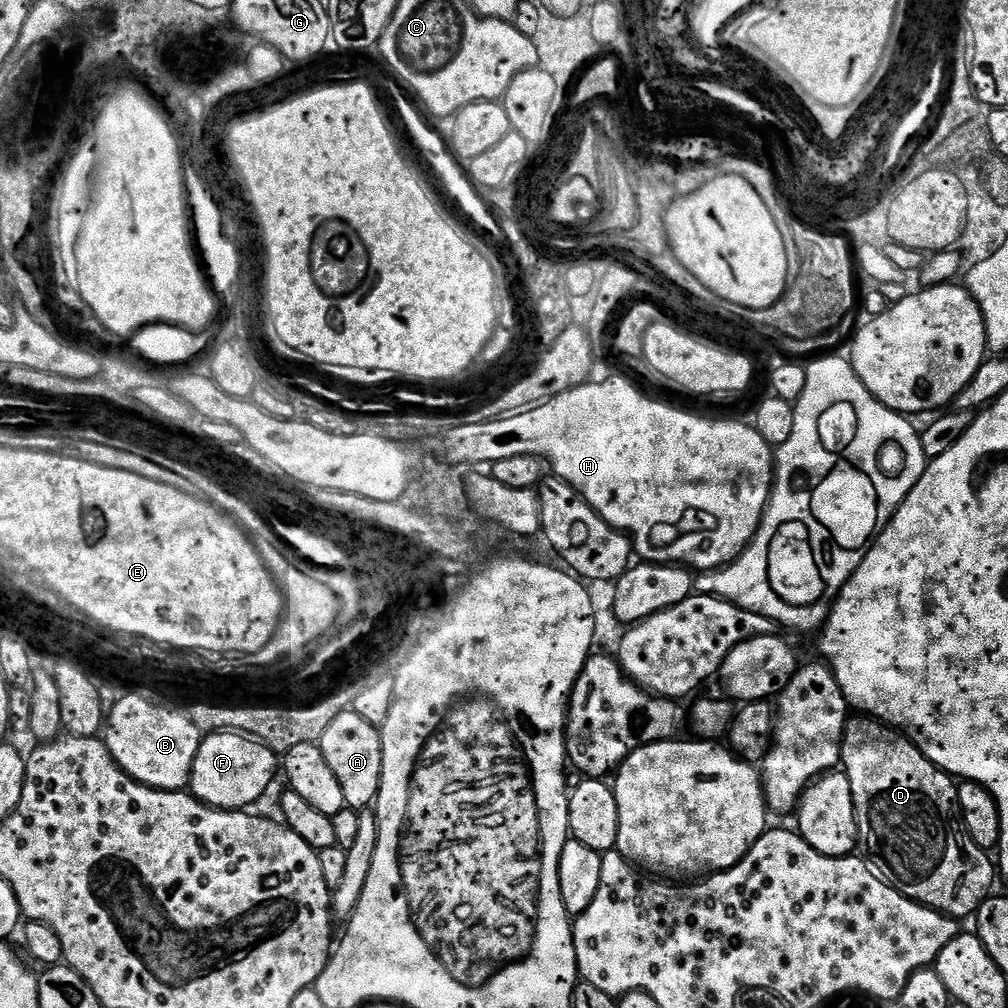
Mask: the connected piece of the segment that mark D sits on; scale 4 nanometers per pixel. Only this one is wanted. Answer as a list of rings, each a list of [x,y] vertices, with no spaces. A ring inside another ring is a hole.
[[[856,714],[849,719],[844,726],[844,740],[840,744],[840,759],[842,761],[842,771],[848,777],[850,790],[854,798],[854,810],[856,811],[856,830],[859,843],[865,848],[867,859],[871,867],[882,877],[885,884],[889,884],[894,890],[898,890],[906,898],[914,902],[926,905],[936,912],[941,912],[943,916],[961,918],[960,916],[975,917],[976,912],[984,905],[985,900],[993,895],[992,883],[998,880],[998,868],[985,849],[980,848],[974,838],[970,838],[968,831],[964,829],[964,822],[960,818],[960,807],[958,806],[958,784],[948,773],[935,768],[931,762],[924,757],[922,750],[913,746],[912,741],[907,736],[894,728],[889,728],[887,724],[881,724],[879,720],[873,720],[867,714]]]

